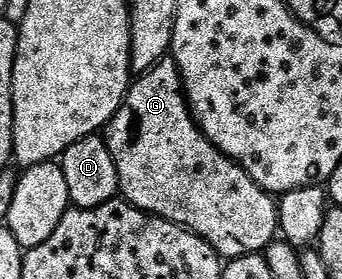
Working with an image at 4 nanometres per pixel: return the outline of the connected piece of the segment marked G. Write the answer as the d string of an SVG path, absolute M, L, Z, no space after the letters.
M164 58L149 71L142 73L127 90L123 104L107 123L105 139L109 154L117 166L119 191L122 199L148 212L160 216L162 220L172 220L175 224L197 234L209 246L213 246L220 258L235 260L238 256L262 253L279 232L279 209L272 193L265 191L249 174L230 160L225 153L199 128L187 107L187 97L183 94L183 81L174 60Z

